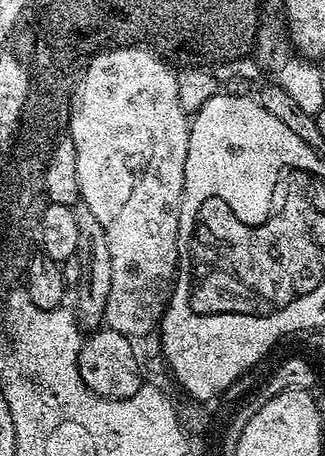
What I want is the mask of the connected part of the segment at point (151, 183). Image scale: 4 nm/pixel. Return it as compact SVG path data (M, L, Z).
M115 52L112 55L102 56L92 65L87 79L84 79L82 90L75 101L75 117L72 119L69 134L74 142L74 154L76 155L76 173L78 174L78 186L80 187L80 200L90 211L94 218L106 230L106 238L110 242L110 292L106 298L106 310L104 311L104 324L107 327L118 330L118 334L131 336L133 333L145 333L158 328L164 319L164 309L168 307L168 300L172 296L172 289L180 255L178 254L178 218L180 217L180 203L182 202L182 190L184 189L184 171L186 170L186 154L188 153L188 137L184 134L184 120L181 119L180 108L176 104L176 85L173 78L161 67L161 63L152 59L151 55L143 52Z

